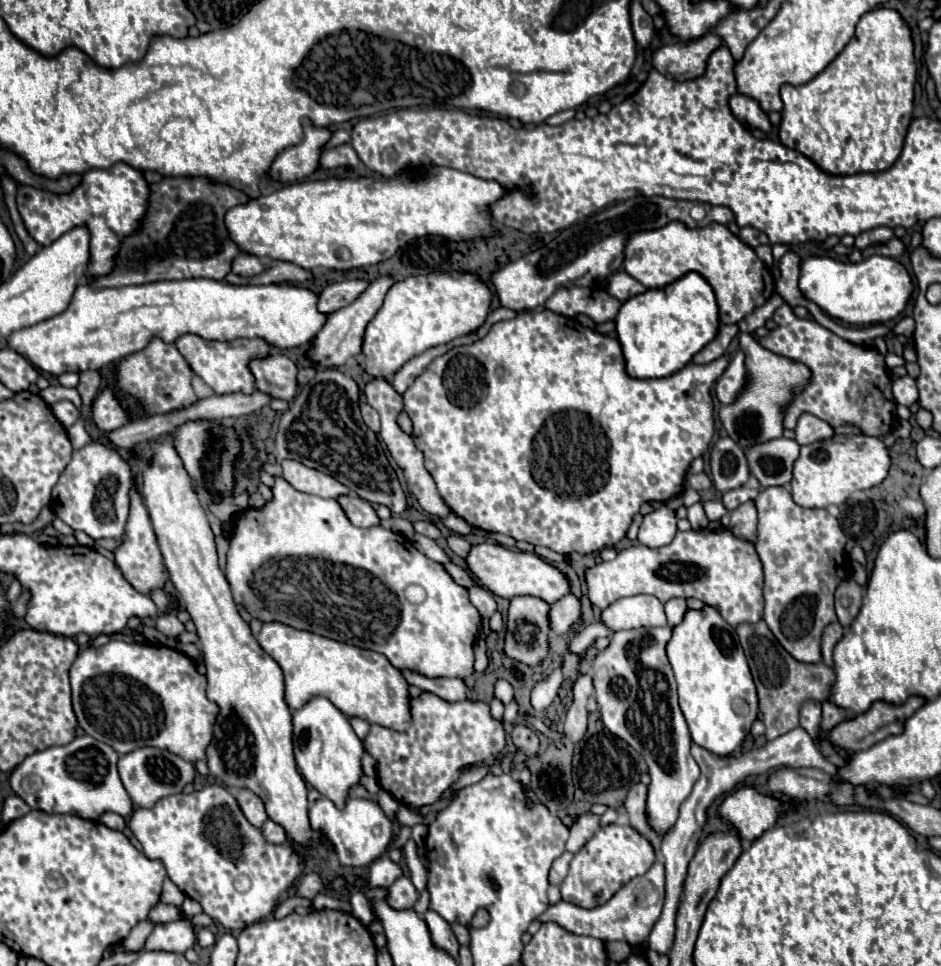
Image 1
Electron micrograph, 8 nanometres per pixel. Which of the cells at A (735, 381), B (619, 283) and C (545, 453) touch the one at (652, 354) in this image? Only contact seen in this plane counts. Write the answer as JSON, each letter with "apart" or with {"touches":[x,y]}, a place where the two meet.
{"A":"apart","B":{"touches":[633,296]},"C":{"touches":[644,378]}}

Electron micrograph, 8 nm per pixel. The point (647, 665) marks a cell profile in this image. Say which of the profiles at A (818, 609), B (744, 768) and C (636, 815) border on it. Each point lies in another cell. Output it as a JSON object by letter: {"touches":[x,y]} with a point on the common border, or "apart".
{"A":"apart","B":{"touches":[691,790]},"C":{"touches":[647,814]}}

